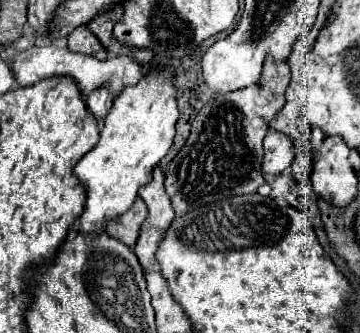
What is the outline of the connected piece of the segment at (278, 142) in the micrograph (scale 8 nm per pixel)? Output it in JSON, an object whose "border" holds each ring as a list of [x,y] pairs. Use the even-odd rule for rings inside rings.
{"border":[[[270,129],[268,135],[264,137],[264,163],[262,163],[264,173],[272,175],[282,173],[292,165],[294,157],[296,157],[294,141],[286,133]]]}

